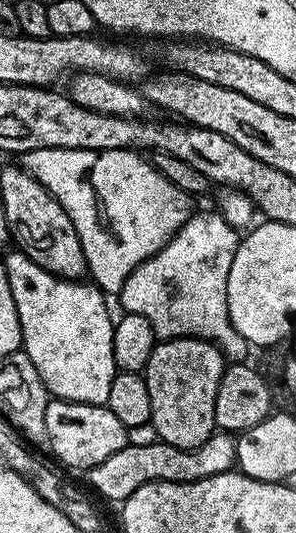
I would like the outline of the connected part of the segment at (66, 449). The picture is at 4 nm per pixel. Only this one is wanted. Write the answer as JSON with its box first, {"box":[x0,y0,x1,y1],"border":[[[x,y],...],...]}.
{"box":[44,399,128,471],"border":[[[51,399],[44,415],[44,427],[48,427],[46,441],[50,449],[70,469],[88,471],[111,455],[116,455],[128,443],[128,431],[116,415],[105,405],[89,405],[75,401]]]}

